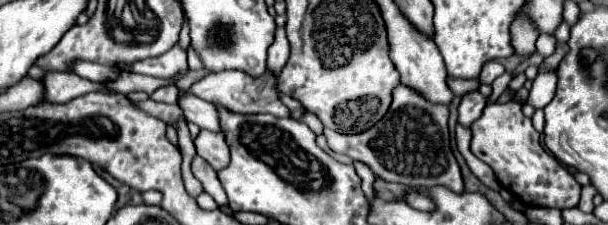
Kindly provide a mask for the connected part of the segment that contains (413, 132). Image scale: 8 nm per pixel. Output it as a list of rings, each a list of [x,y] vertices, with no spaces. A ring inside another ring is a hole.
[[[399,83],[393,89],[393,101],[387,115],[371,129],[357,135],[341,135],[337,131],[325,129],[325,136],[318,135],[316,142],[325,151],[331,149],[335,153],[351,157],[353,161],[363,161],[365,165],[371,167],[371,171],[377,177],[385,181],[403,183],[411,187],[443,185],[455,193],[463,193],[461,169],[449,147],[447,117],[449,111],[445,105],[431,103],[415,89]]]

